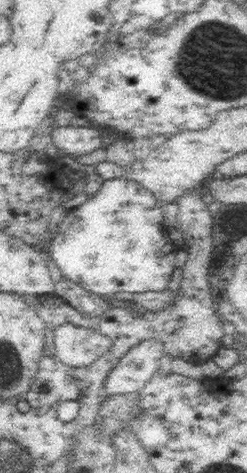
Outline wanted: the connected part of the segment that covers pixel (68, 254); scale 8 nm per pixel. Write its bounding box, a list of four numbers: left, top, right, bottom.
[51,178,180,298]

